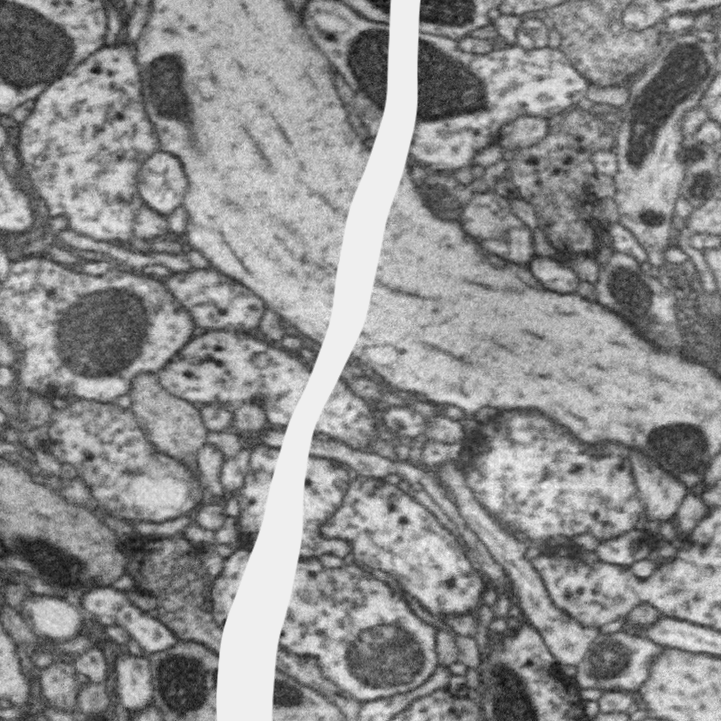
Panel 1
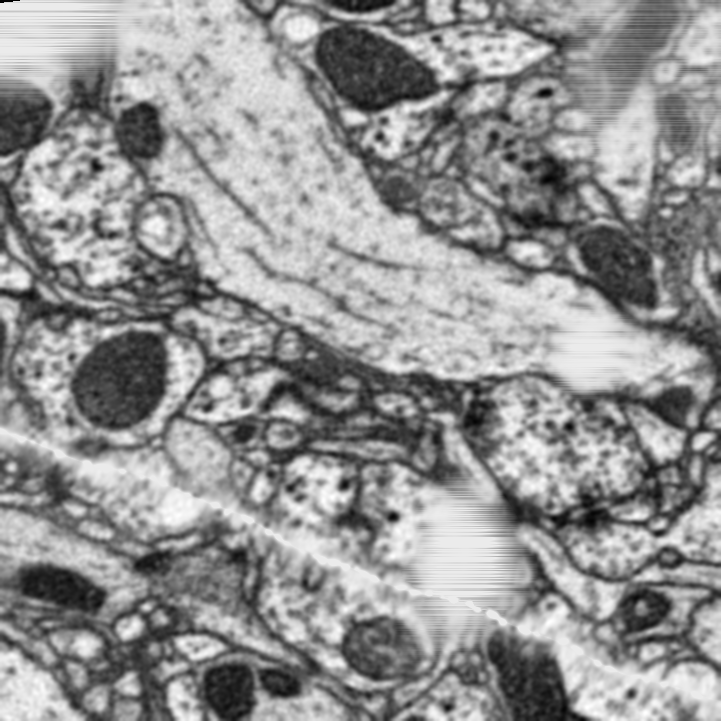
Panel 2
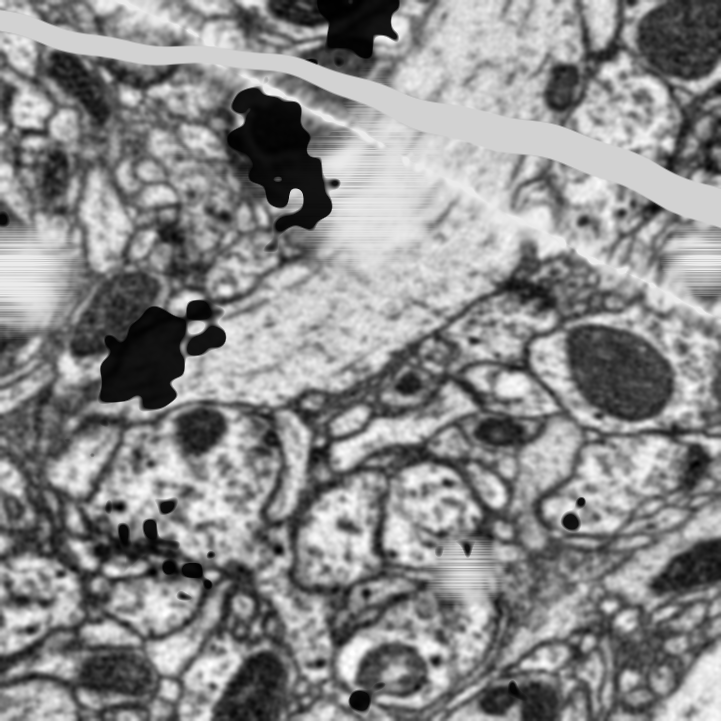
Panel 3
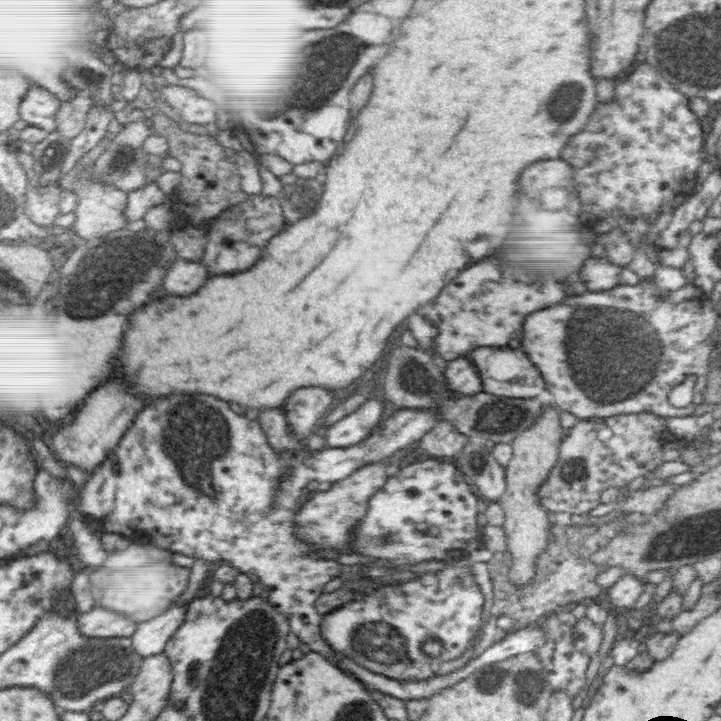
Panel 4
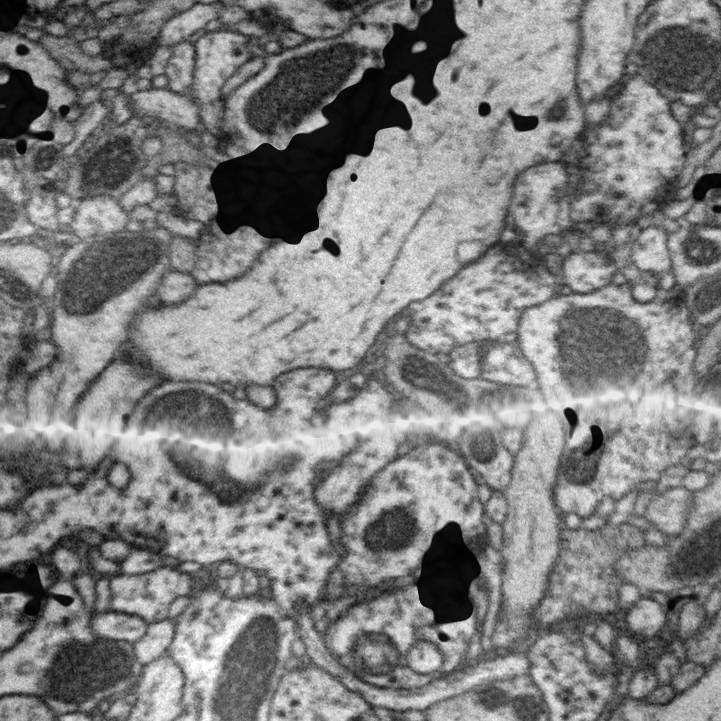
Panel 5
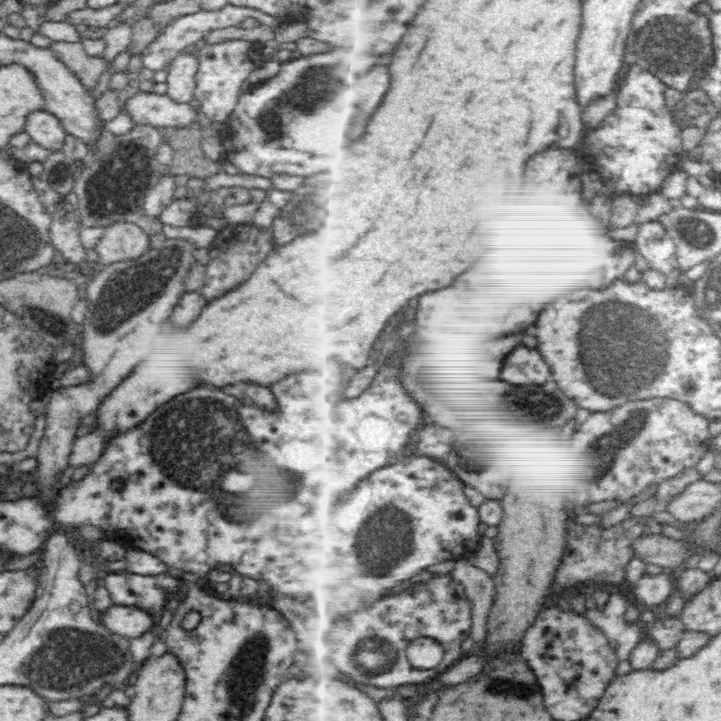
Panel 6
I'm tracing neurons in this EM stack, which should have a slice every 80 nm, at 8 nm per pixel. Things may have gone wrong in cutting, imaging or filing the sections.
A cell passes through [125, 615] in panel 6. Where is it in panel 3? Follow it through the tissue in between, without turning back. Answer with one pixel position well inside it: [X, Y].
[109, 634]

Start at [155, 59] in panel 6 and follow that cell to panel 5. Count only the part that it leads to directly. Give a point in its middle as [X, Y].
[177, 28]

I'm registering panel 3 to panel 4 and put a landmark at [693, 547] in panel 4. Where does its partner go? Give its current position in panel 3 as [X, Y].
[715, 572]

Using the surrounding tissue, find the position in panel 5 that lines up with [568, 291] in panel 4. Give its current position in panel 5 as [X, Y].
[555, 289]

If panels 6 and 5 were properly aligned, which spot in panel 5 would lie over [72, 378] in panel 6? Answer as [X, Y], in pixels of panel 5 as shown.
[53, 356]

